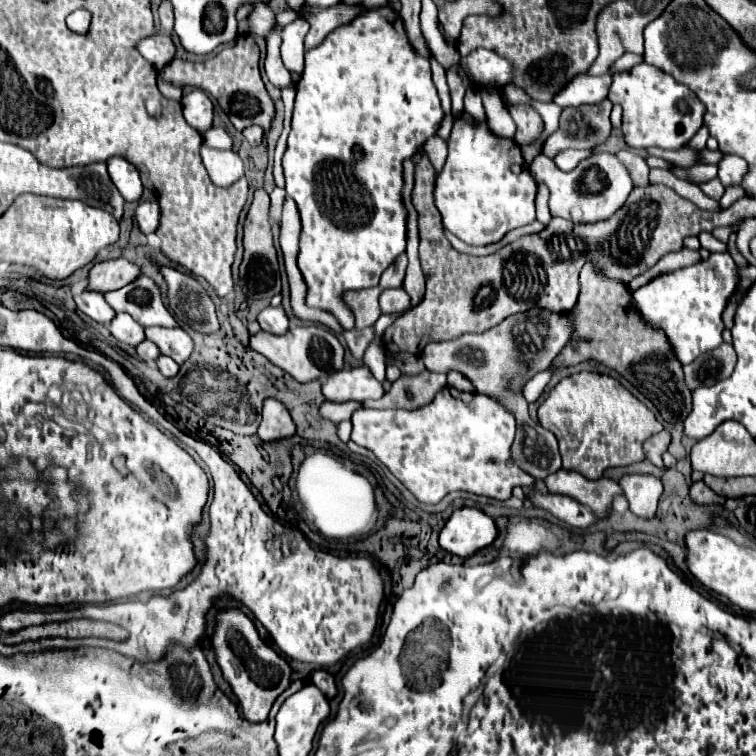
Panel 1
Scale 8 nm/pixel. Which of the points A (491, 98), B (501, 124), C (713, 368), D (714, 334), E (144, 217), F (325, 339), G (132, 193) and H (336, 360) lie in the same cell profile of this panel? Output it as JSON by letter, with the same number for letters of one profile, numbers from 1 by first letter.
{"A":1,"B":1,"C":2,"D":3,"E":4,"F":5,"G":6,"H":5}

